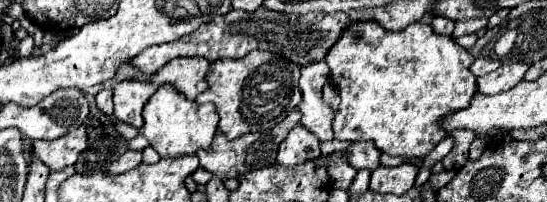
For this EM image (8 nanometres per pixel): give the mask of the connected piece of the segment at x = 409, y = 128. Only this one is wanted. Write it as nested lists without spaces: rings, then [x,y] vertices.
[[[415,22],[403,32],[387,32],[379,24],[353,24],[343,32],[339,44],[327,54],[331,82],[335,84],[341,104],[333,116],[333,132],[337,140],[371,140],[375,148],[389,156],[427,156],[447,132],[439,126],[447,114],[467,108],[477,92],[477,78],[469,70],[471,56],[455,44],[453,38],[435,36],[429,24]]]

